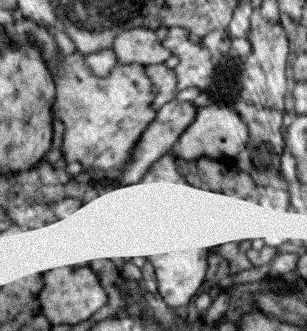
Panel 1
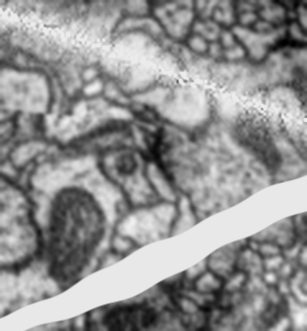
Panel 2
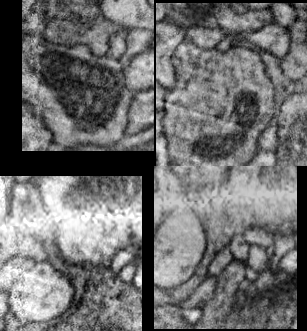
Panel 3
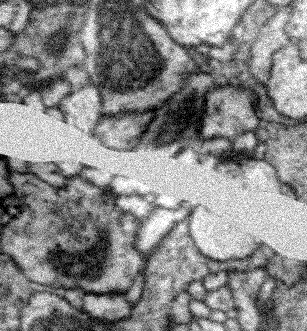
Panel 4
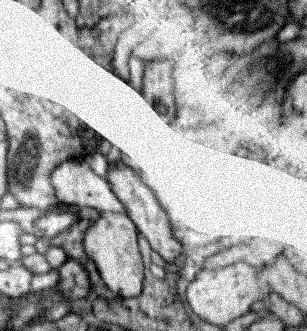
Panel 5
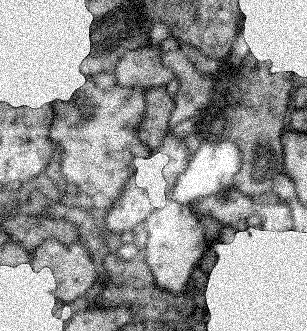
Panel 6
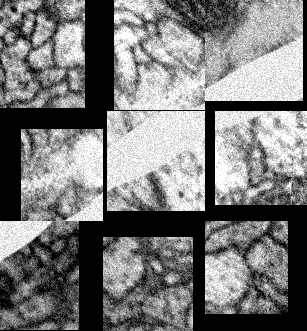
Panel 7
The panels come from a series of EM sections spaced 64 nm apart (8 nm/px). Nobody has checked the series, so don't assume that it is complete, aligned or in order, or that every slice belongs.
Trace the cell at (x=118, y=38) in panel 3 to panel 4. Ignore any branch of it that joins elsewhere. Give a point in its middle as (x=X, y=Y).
(x=76, y=77)

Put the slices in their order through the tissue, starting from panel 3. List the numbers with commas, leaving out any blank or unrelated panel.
3, 4, 2, 5, 6, 1, 7

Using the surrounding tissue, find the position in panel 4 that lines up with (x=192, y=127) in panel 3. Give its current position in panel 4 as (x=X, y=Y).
(x=92, y=212)

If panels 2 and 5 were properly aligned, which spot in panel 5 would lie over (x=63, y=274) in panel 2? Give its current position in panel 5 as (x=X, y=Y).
(x=290, y=52)

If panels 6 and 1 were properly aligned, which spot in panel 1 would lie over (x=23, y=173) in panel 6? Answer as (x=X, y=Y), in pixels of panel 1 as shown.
(x=22, y=166)

